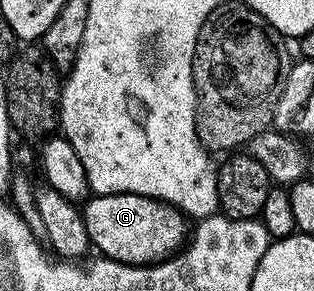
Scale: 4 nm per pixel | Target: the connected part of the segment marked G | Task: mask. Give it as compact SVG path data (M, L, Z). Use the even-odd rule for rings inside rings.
M133 193L91 196L81 208L89 244L99 254L127 265L152 265L173 256L188 237L185 214L175 206Z

